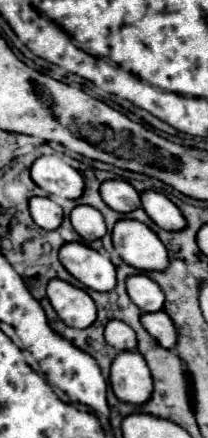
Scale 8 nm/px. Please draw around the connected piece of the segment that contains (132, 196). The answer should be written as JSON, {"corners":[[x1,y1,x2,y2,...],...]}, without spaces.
{"corners":[[104,181,100,187,100,195,108,207,118,213,130,213,140,205,140,193,128,181]]}

